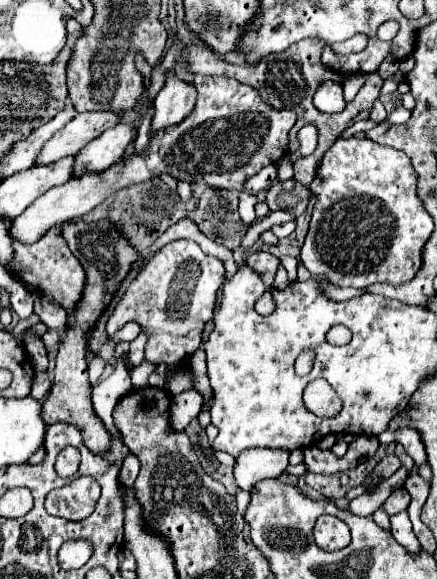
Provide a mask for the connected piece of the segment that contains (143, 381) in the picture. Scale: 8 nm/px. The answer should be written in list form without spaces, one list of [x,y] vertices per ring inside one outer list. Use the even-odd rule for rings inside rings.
[[[143,361],[139,367],[133,367],[131,371],[129,371],[129,375],[131,375],[131,379],[133,379],[133,389],[143,389],[143,387],[147,387],[149,383],[147,383],[147,379],[149,379],[149,375],[155,371],[155,365],[151,365],[149,361]]]

